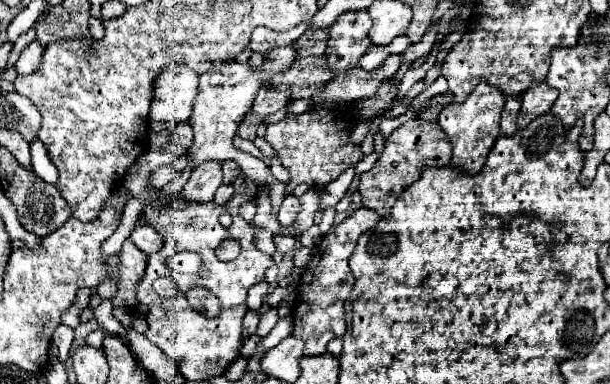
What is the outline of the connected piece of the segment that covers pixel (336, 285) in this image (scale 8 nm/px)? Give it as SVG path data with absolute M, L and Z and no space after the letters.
M357 209L343 223L333 227L323 235L321 243L313 249L313 257L301 275L297 289L297 303L293 309L293 335L303 339L305 355L321 355L327 351L327 343L335 337L343 337L347 331L345 325L345 301L351 295L355 277L349 269L349 257L357 245L361 233L373 229L379 221L379 215L371 209Z

